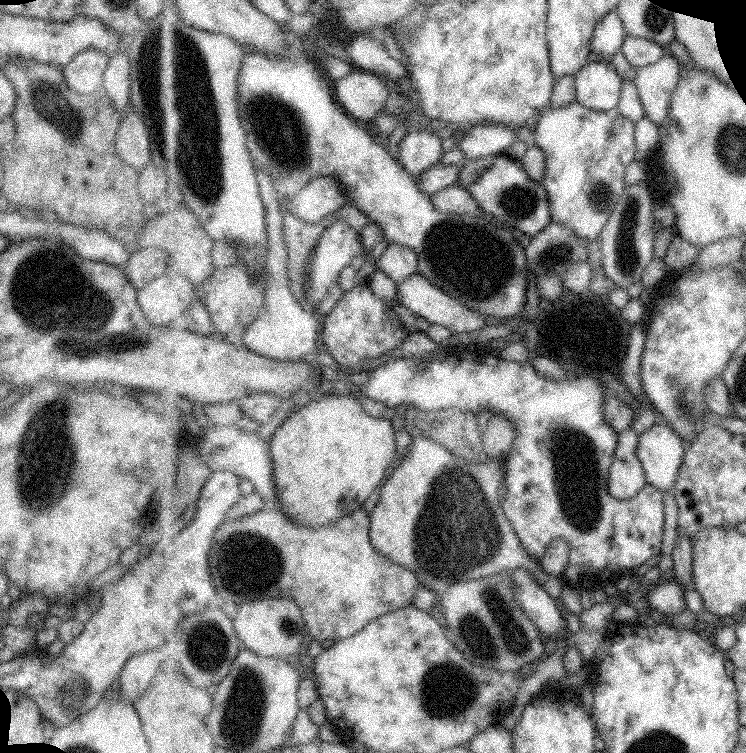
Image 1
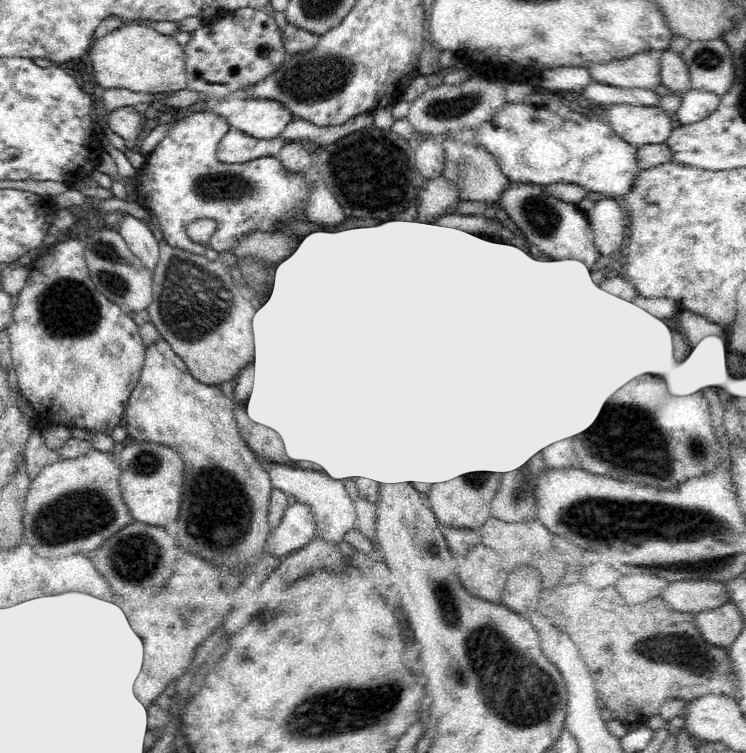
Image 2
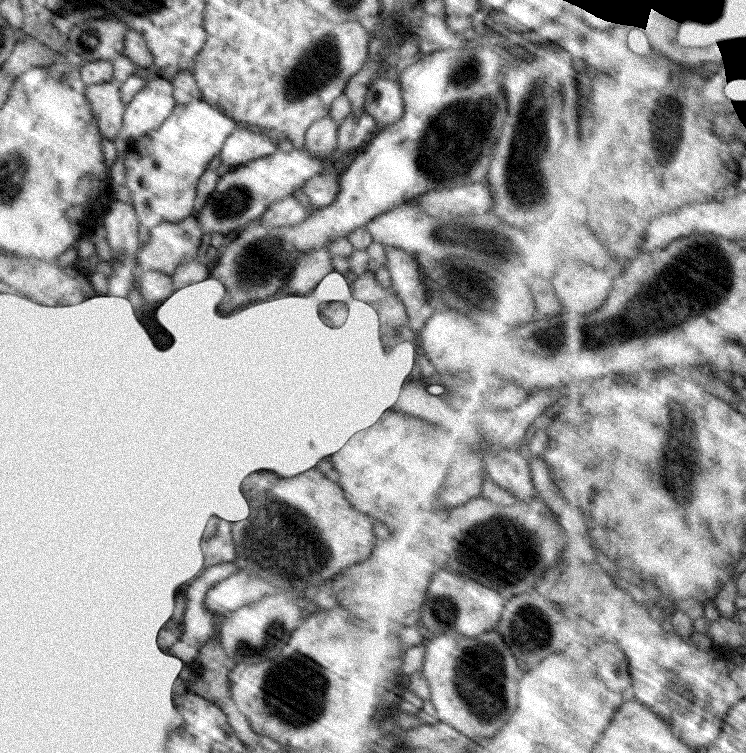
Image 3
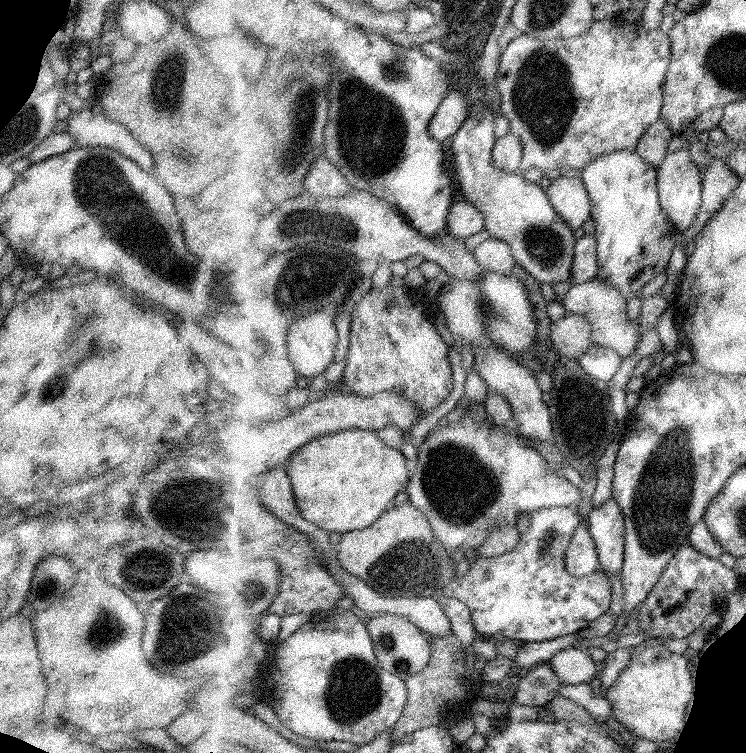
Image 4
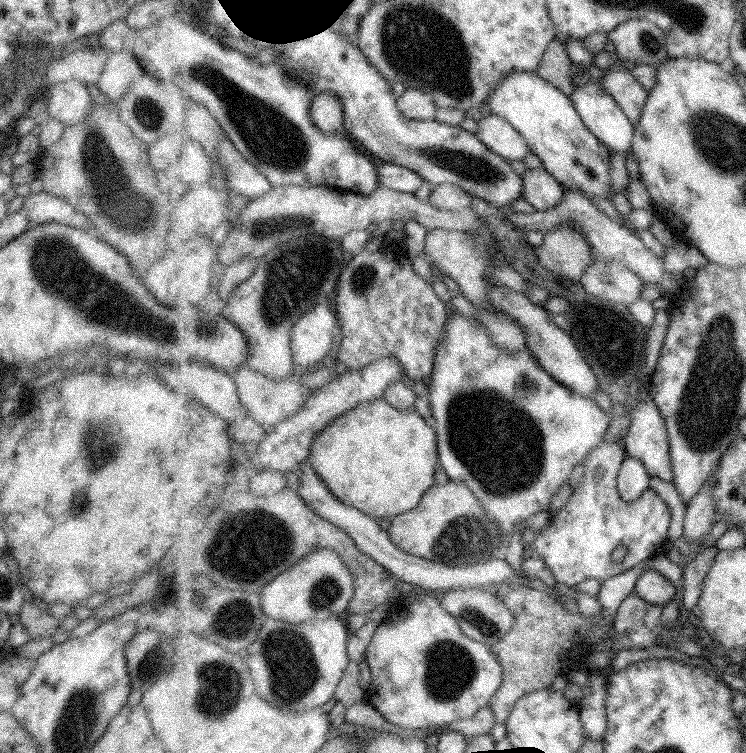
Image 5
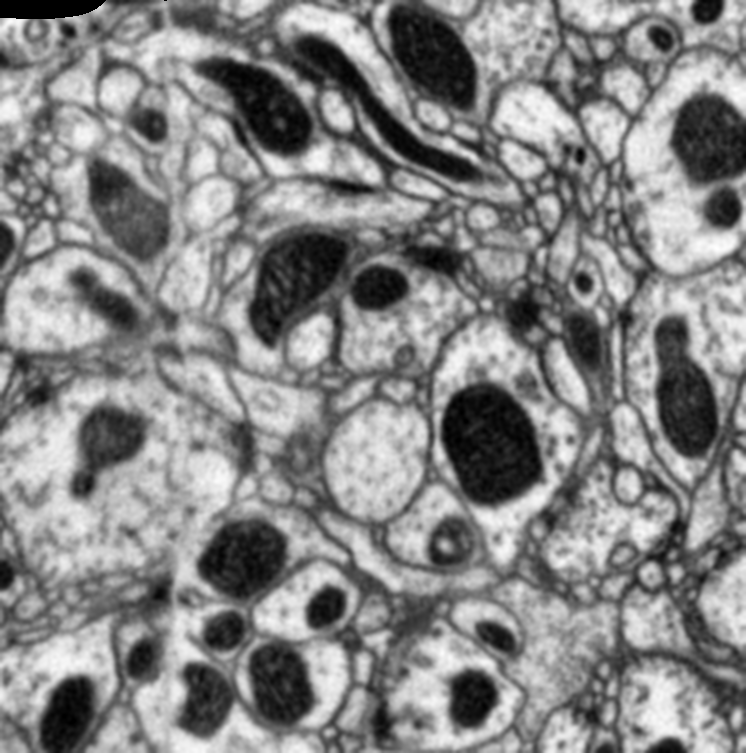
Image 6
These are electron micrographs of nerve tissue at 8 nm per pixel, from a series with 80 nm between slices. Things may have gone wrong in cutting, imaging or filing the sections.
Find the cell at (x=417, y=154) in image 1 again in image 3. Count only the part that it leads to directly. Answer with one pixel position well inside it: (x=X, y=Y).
(x=319, y=140)

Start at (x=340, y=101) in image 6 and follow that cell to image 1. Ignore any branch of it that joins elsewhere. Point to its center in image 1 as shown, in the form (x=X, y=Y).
(x=362, y=95)

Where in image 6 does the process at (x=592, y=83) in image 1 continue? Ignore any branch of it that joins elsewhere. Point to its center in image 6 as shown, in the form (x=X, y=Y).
(x=605, y=124)

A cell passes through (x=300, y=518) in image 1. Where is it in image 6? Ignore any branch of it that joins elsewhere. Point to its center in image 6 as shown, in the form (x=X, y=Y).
(x=374, y=462)

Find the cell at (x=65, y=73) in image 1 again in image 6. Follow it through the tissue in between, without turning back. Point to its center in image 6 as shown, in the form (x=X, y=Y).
(x=118, y=87)

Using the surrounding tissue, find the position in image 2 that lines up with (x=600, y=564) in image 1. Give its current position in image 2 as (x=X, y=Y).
(x=156, y=172)

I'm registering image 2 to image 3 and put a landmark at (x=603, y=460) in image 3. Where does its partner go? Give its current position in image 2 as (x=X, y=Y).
(x=324, y=625)

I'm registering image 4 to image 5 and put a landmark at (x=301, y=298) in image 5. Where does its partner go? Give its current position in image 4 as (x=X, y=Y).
(x=313, y=307)

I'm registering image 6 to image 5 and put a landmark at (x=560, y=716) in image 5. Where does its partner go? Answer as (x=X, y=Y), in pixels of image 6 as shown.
(x=575, y=724)

